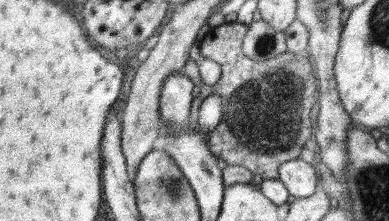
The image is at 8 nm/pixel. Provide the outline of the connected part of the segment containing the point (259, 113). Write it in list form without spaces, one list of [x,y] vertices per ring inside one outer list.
[[[234,21],[223,23],[213,27],[200,40],[199,52],[204,60],[211,60],[221,65],[221,77],[215,85],[207,85],[201,81],[199,69],[193,60],[187,61],[182,73],[192,79],[195,85],[199,86],[199,94],[192,100],[190,116],[191,125],[198,126],[198,112],[204,98],[211,93],[222,97],[223,114],[221,122],[208,132],[208,147],[211,154],[216,158],[225,160],[231,166],[244,166],[254,175],[259,174],[263,179],[277,179],[279,167],[287,161],[299,158],[305,142],[311,138],[313,122],[309,117],[310,108],[316,102],[317,77],[313,72],[308,55],[293,54],[287,51],[275,59],[267,61],[255,61],[247,58],[242,51],[242,42],[246,35],[248,25]]]

